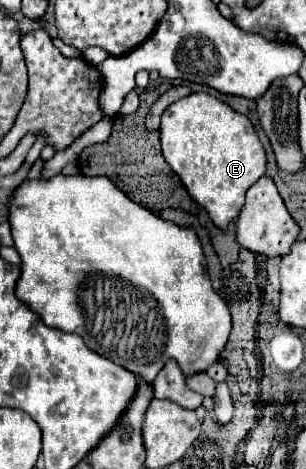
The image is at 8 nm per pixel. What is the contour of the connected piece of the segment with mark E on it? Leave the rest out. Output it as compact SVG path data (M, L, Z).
M192 93L172 103L162 113L160 141L166 163L220 229L238 217L246 191L266 171L266 153L250 119L208 93Z

